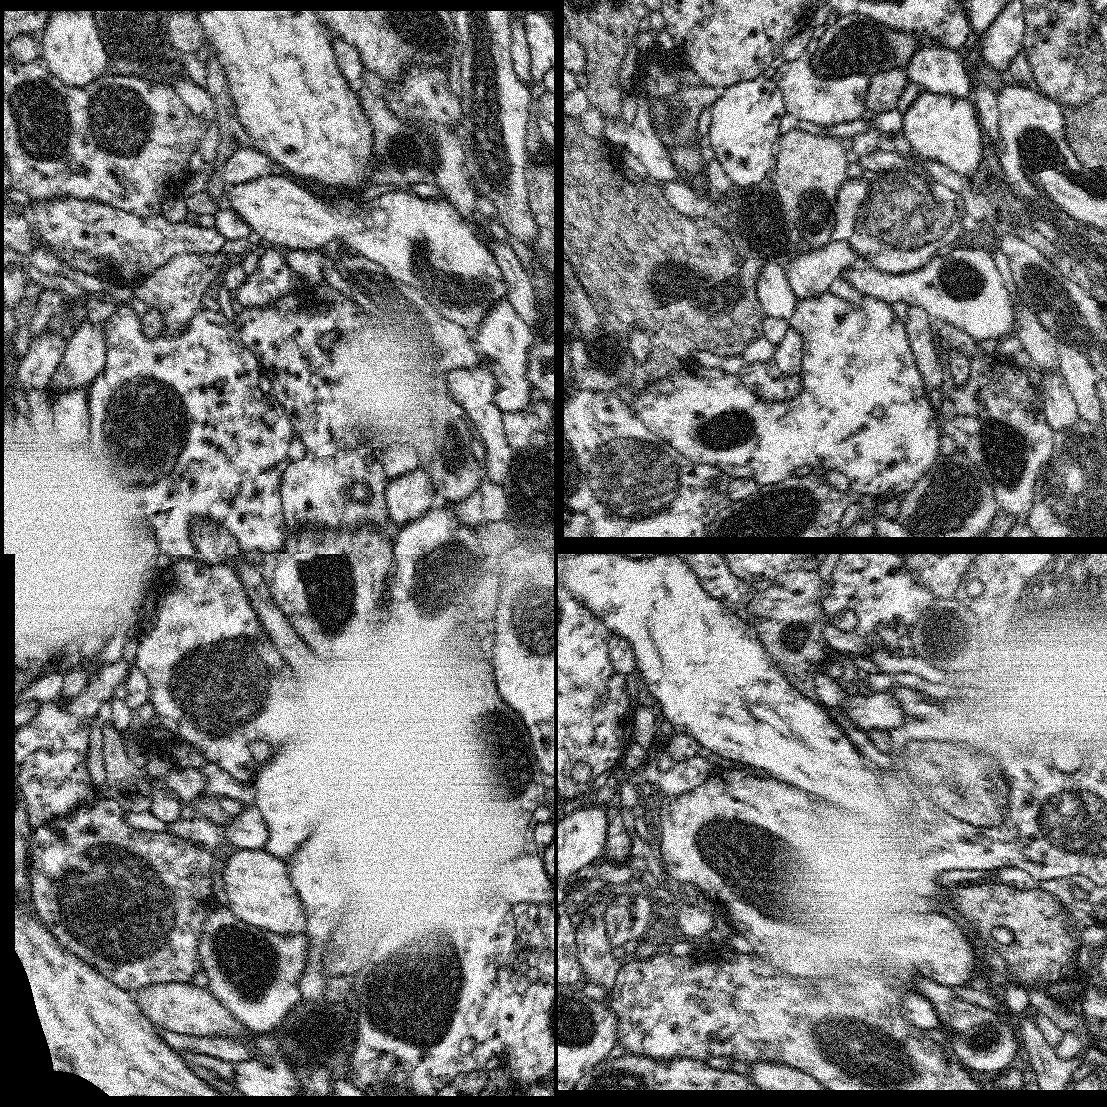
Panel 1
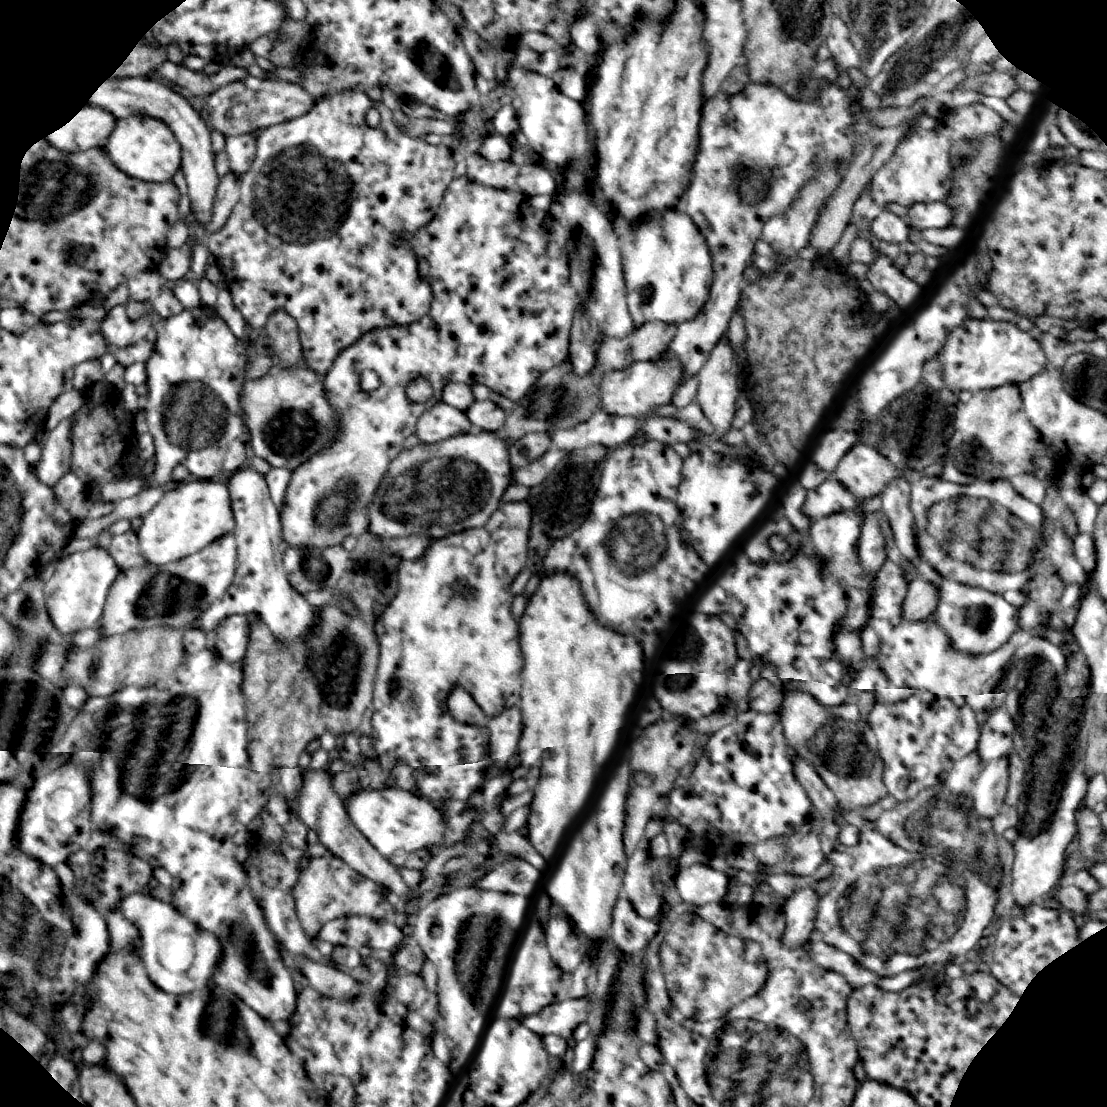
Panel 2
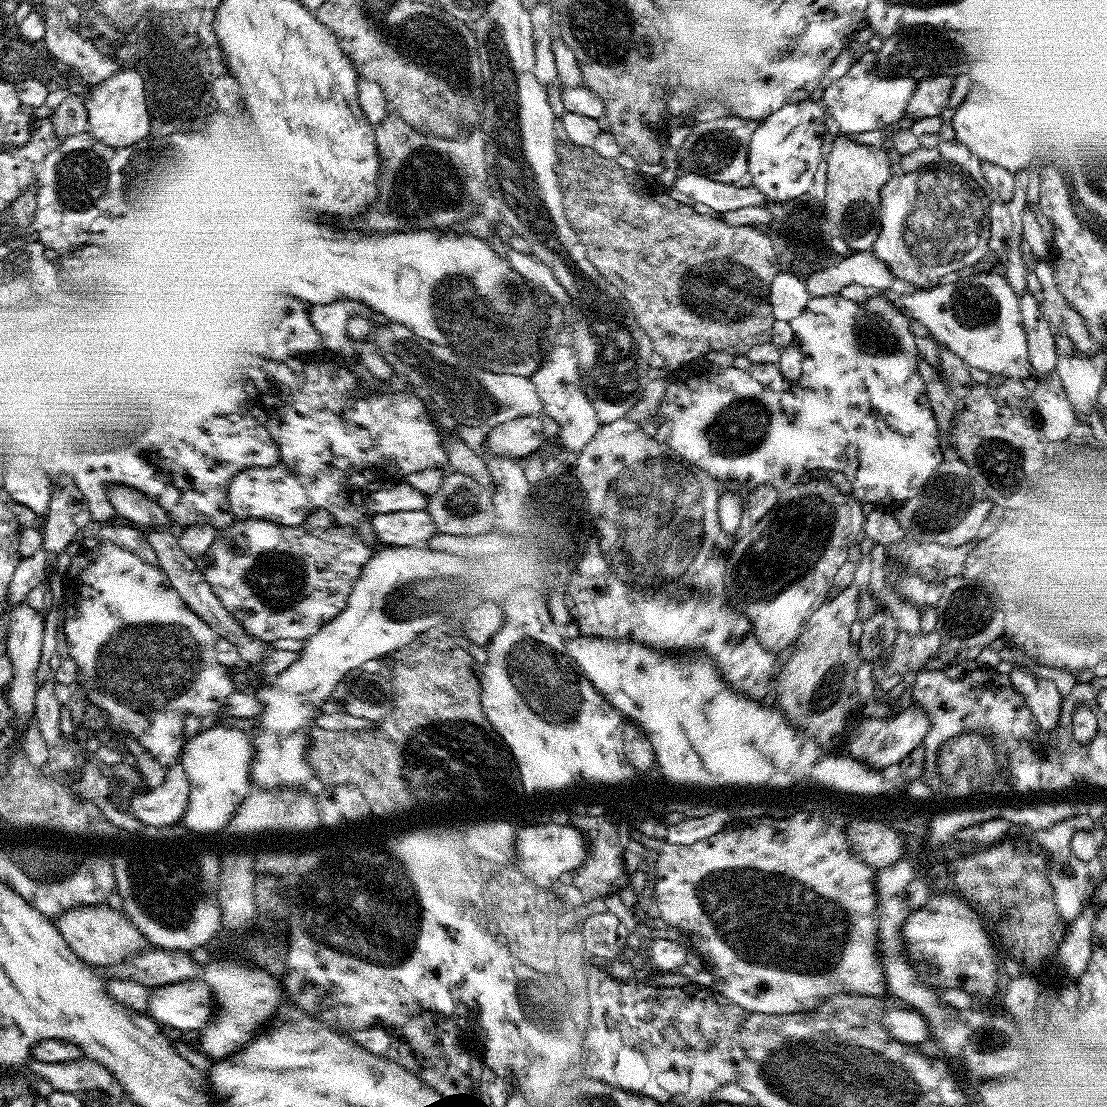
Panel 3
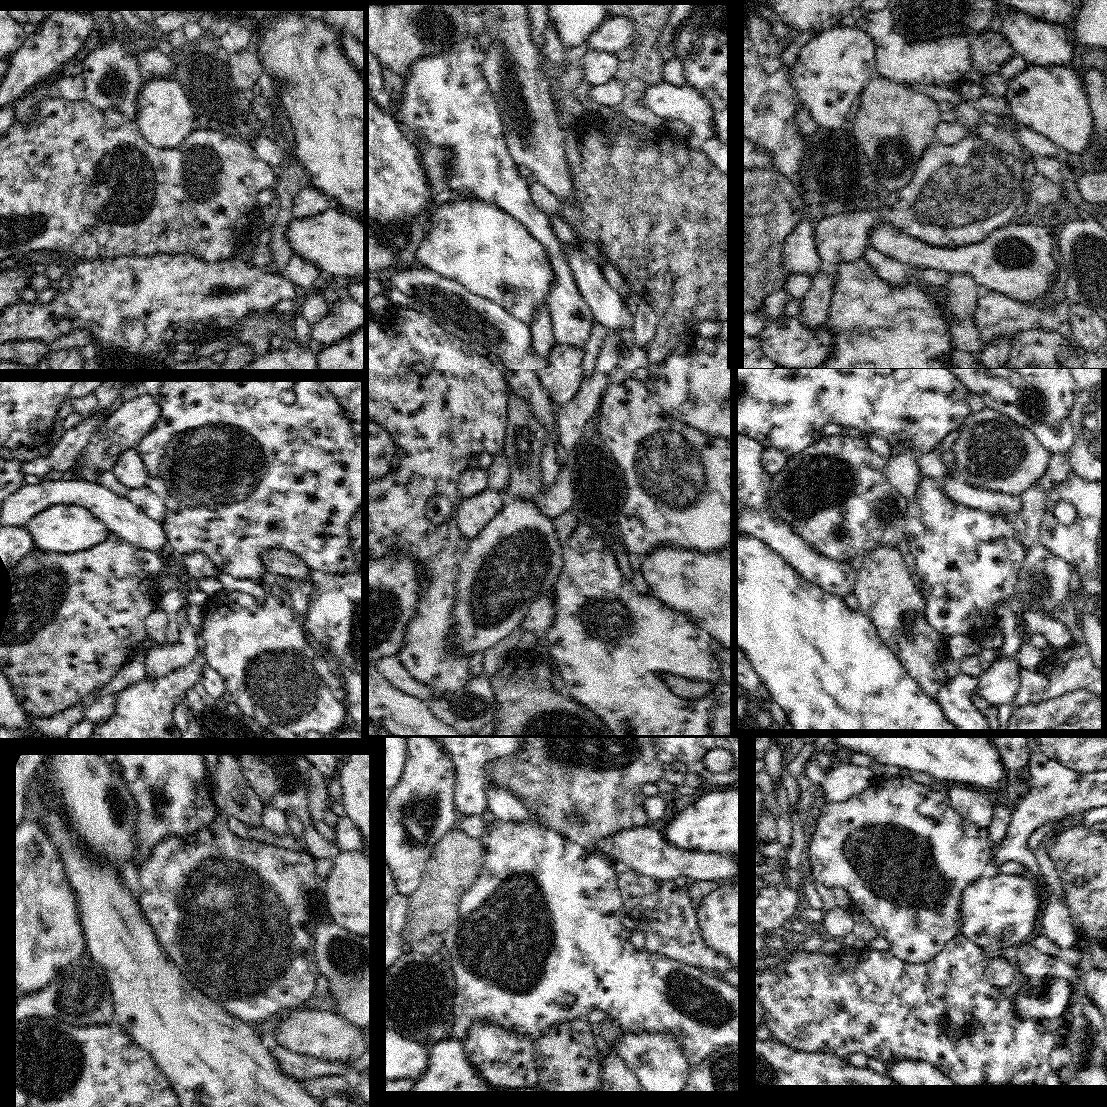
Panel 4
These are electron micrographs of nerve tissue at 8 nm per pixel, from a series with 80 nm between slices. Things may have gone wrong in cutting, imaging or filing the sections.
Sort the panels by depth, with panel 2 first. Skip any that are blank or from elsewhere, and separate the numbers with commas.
2, 4, 1, 3

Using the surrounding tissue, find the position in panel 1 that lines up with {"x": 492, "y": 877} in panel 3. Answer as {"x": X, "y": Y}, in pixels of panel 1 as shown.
{"x": 520, "y": 921}

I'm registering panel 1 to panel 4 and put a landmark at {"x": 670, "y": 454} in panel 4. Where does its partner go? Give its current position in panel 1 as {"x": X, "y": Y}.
{"x": 640, "y": 463}

